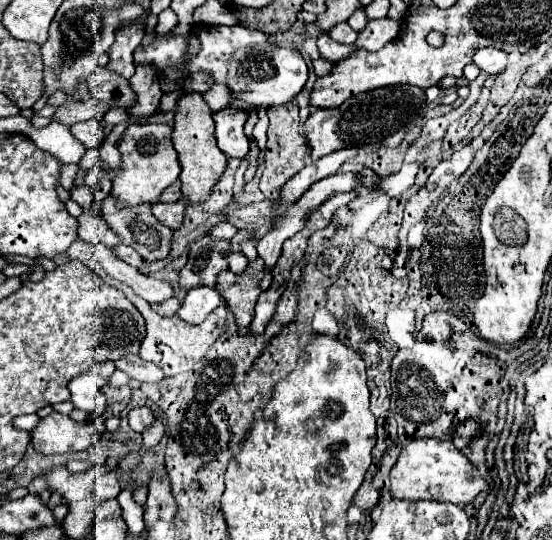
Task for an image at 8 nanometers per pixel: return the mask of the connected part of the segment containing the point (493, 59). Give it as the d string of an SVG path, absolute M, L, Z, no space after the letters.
M479 49L473 57L473 63L489 75L497 75L507 67L507 53L499 49Z

